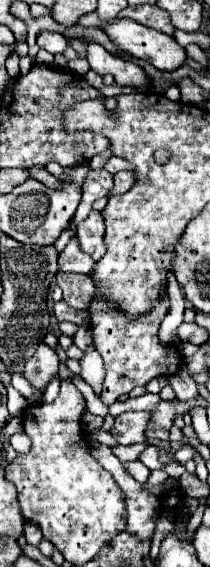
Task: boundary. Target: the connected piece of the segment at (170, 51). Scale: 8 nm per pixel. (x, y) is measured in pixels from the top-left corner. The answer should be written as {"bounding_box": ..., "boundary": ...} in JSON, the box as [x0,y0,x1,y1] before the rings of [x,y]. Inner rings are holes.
{"bounding_box":[103,20,187,72],"boundary":[[[115,20],[103,30],[121,50],[129,52],[135,58],[147,60],[157,70],[173,72],[187,60],[185,48],[179,46],[173,36],[147,26],[139,26],[133,20]]]}

